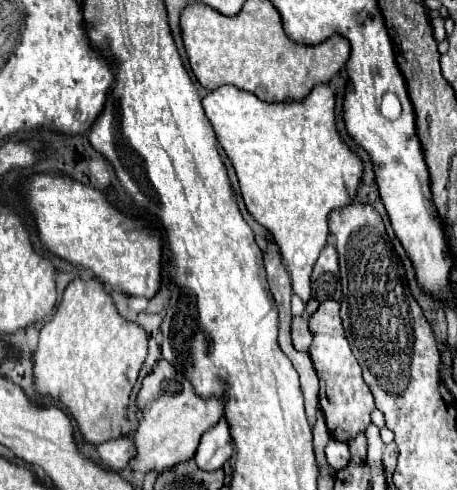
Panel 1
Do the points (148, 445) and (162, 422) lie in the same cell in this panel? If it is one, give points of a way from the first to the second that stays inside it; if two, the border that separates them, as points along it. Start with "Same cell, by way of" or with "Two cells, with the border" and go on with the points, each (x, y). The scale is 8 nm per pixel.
Same cell, by way of (148, 444)

